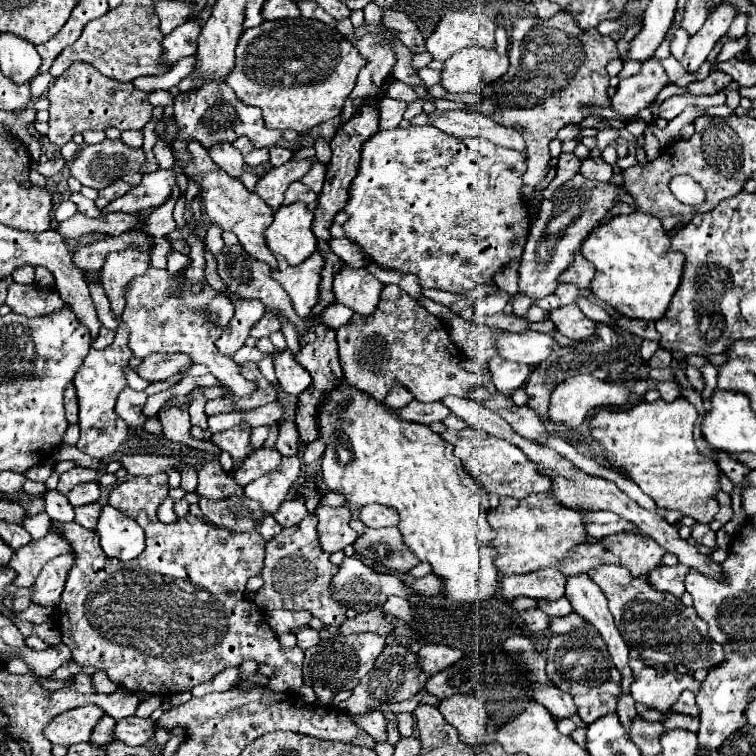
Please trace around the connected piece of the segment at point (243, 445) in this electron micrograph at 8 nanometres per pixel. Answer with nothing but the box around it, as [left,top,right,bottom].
[212,425,254,469]

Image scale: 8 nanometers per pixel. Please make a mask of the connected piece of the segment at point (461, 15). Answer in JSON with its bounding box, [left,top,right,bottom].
[426,9,496,61]

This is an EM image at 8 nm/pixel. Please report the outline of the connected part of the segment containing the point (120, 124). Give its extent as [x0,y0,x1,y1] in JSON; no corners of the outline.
[48,61,152,147]

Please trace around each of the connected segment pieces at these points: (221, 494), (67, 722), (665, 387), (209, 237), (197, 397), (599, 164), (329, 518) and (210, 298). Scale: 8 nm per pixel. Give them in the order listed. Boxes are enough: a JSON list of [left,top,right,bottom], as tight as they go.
[[198,461,244,499],[44,705,104,747],[656,381,680,401],[206,225,224,257],[190,387,208,429],[580,157,612,181],[316,505,358,551],[122,269,258,397]]

